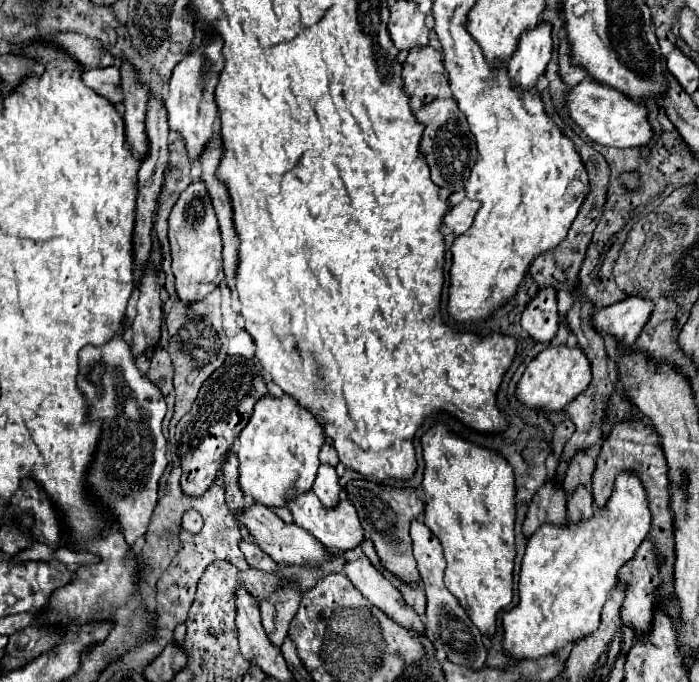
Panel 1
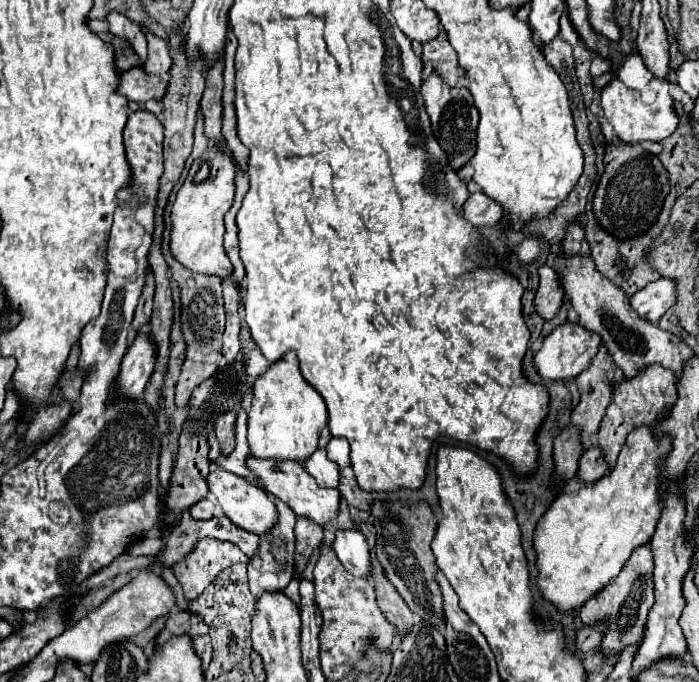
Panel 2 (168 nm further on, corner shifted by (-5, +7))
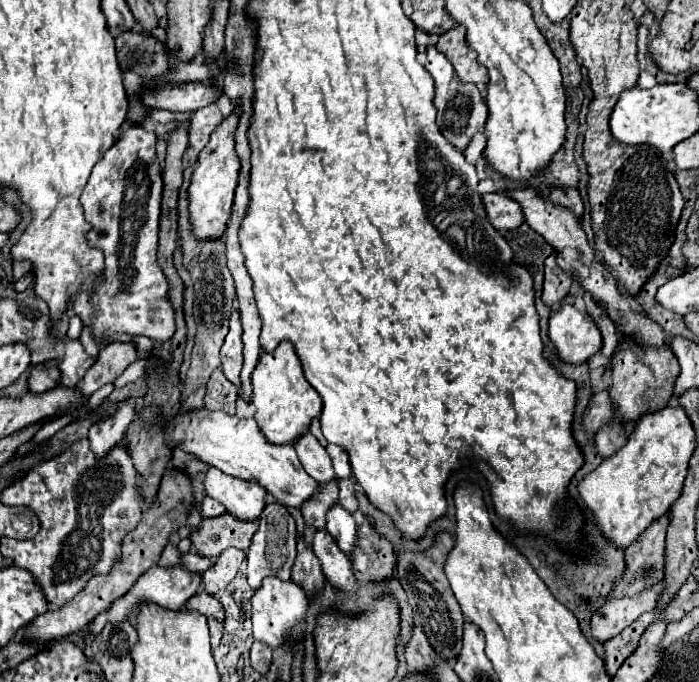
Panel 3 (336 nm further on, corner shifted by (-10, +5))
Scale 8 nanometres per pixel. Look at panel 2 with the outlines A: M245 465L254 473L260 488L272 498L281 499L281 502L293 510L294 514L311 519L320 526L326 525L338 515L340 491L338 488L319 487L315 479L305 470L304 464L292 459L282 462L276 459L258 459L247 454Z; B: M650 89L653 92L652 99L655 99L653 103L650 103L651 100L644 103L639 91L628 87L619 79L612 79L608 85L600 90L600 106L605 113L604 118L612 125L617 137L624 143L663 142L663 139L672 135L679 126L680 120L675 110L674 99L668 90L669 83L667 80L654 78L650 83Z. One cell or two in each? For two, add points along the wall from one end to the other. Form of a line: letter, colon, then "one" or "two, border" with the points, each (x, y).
A: one
B: one

